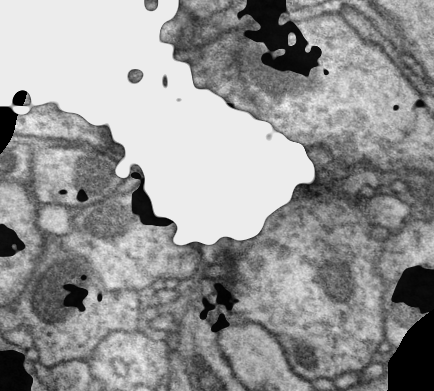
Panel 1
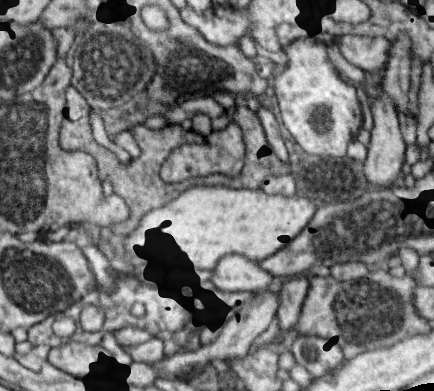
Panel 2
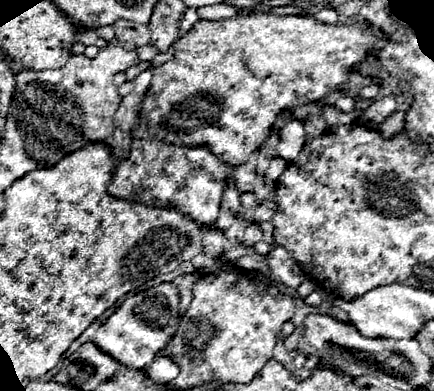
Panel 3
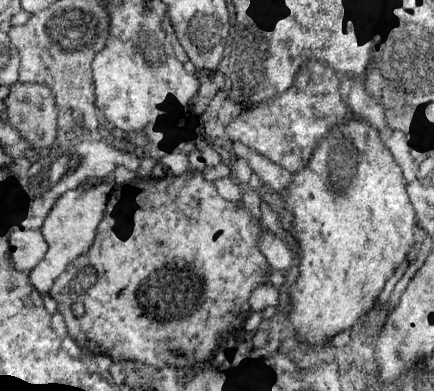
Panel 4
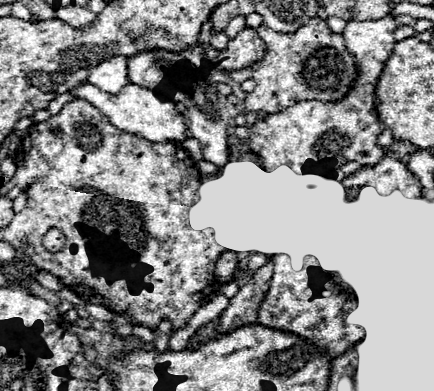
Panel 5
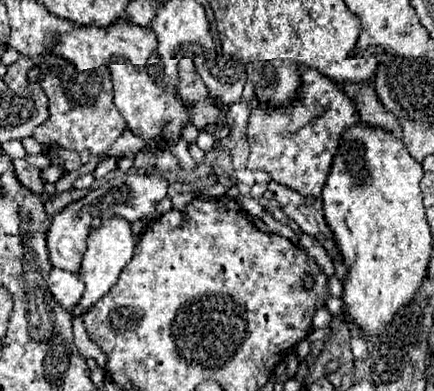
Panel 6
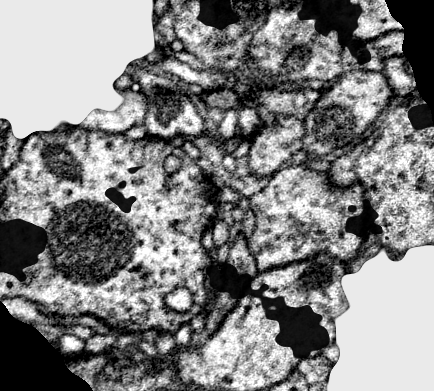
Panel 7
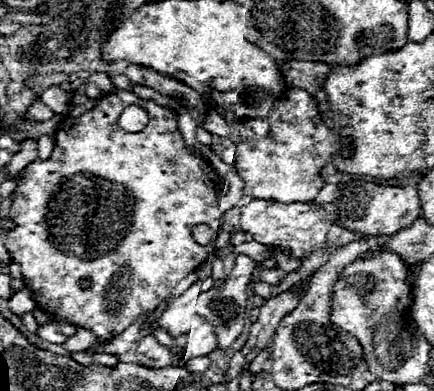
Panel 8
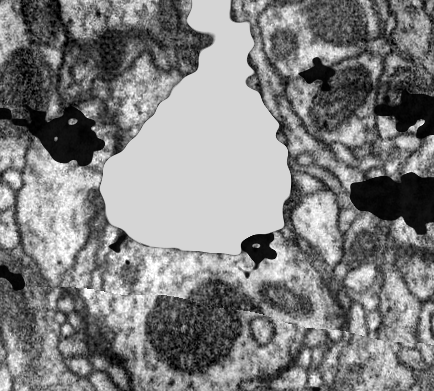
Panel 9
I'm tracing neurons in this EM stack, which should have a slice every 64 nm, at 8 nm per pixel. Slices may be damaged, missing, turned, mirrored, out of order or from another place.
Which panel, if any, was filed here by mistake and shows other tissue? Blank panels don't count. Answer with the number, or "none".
2

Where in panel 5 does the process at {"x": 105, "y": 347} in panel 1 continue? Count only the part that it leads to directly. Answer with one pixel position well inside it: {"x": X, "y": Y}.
{"x": 245, "y": 50}

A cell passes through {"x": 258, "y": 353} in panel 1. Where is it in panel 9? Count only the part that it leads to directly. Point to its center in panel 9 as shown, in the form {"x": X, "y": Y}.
{"x": 316, "y": 219}

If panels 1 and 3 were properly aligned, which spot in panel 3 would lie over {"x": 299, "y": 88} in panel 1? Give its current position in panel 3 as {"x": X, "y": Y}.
{"x": 229, "y": 100}

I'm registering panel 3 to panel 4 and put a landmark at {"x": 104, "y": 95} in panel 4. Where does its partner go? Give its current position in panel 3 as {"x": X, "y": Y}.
{"x": 259, "y": 357}

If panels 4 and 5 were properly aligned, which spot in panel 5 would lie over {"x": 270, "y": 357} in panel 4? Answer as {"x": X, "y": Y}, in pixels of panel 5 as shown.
{"x": 70, "y": 332}

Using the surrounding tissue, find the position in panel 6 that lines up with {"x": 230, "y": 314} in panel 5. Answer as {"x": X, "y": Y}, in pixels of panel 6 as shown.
{"x": 308, "y": 226}

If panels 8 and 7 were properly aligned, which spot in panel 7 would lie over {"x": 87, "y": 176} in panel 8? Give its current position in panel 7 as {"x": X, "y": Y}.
{"x": 111, "y": 278}

